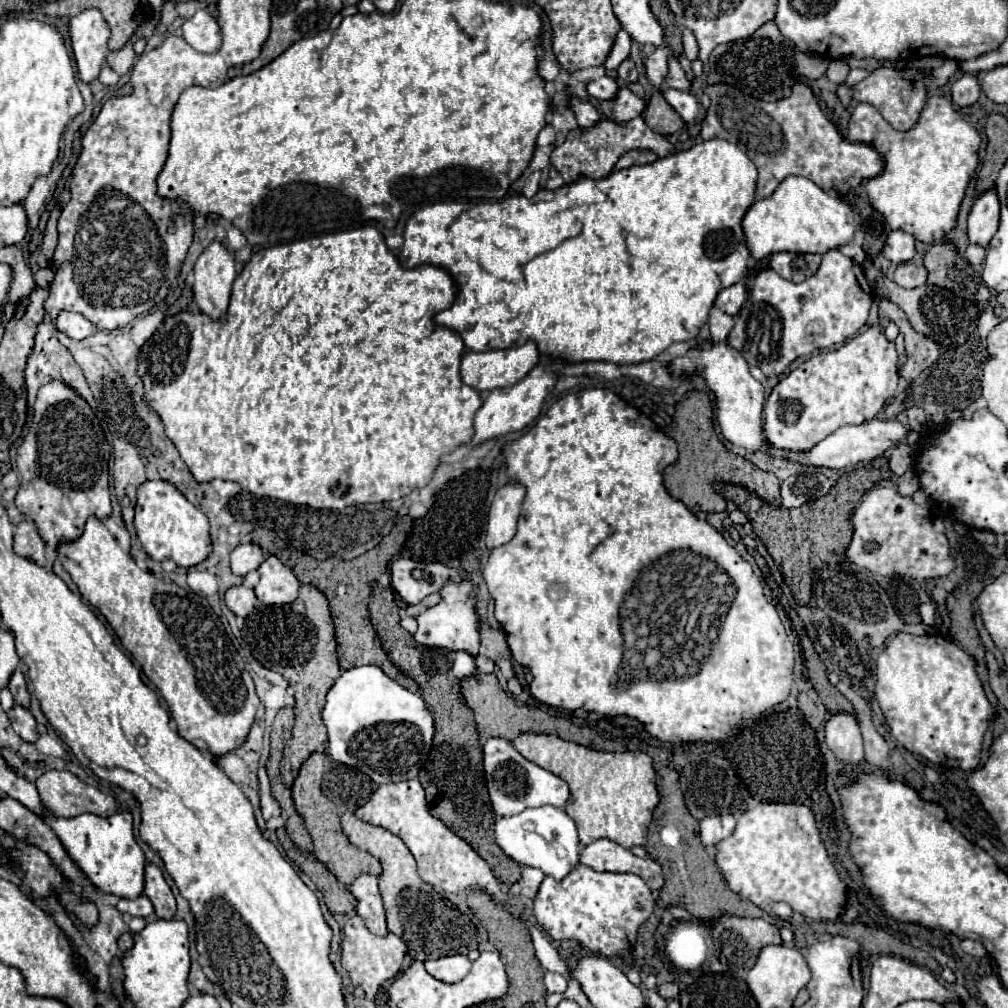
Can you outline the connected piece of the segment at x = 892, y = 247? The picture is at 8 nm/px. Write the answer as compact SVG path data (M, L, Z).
M891 231L885 241L883 255L897 265L911 261L915 255L915 237L905 231Z

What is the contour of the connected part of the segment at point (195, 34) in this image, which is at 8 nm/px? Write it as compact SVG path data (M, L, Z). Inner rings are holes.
M199 9L191 19L183 23L183 39L201 53L215 53L221 47L221 31L217 21L205 11Z

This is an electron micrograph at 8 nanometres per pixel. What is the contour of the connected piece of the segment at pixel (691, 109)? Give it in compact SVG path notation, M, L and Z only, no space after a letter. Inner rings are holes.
M667 89L663 95L669 101L669 105L681 115L681 119L685 123L695 123L697 121L697 117L699 117L699 103L697 103L697 99L691 93Z

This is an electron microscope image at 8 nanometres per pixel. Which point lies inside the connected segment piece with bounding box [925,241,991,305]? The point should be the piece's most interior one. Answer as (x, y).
(947, 268)

